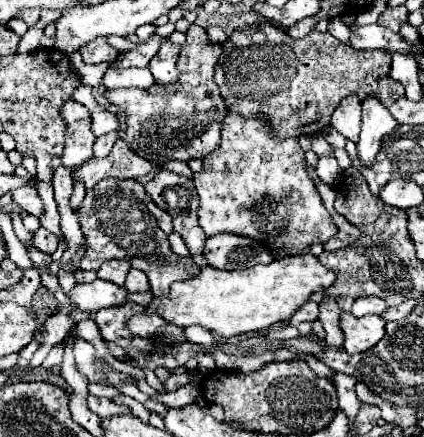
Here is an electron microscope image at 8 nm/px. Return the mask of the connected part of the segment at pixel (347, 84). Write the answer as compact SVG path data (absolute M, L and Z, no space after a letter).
M263 22L237 28L223 42L215 82L229 112L245 118L263 114L271 136L287 140L323 132L339 100L349 94L357 94L361 100L369 94L379 94L389 108L393 100L405 94L403 86L389 76L389 68L391 56L385 50L355 50L349 44L331 44L329 32L309 32L305 38L293 40L283 28Z

